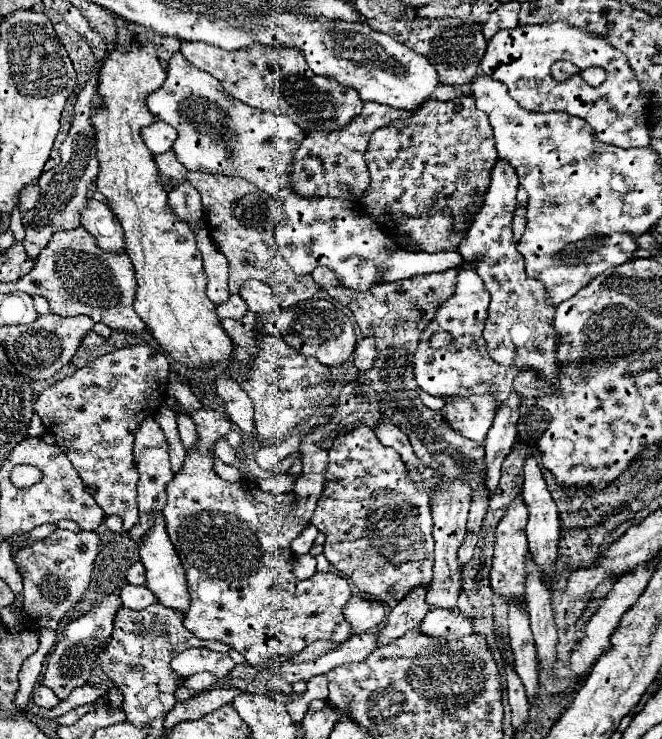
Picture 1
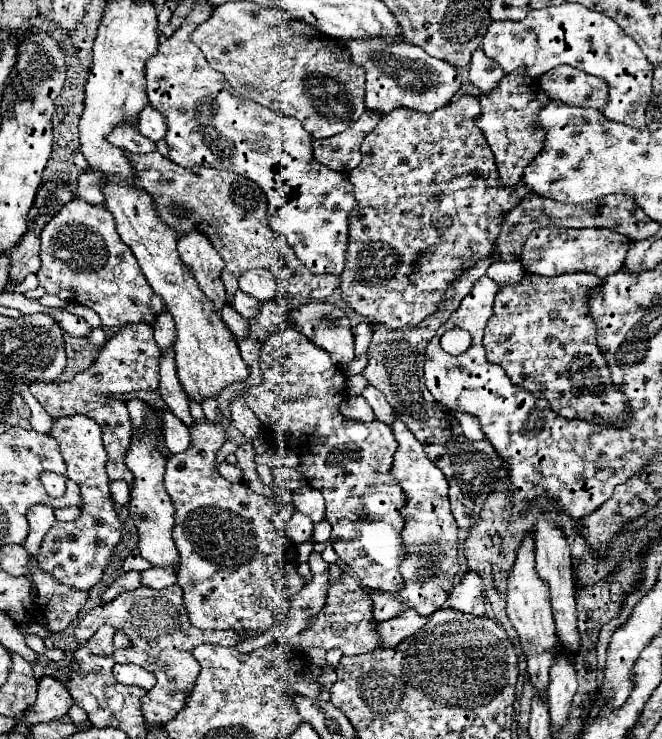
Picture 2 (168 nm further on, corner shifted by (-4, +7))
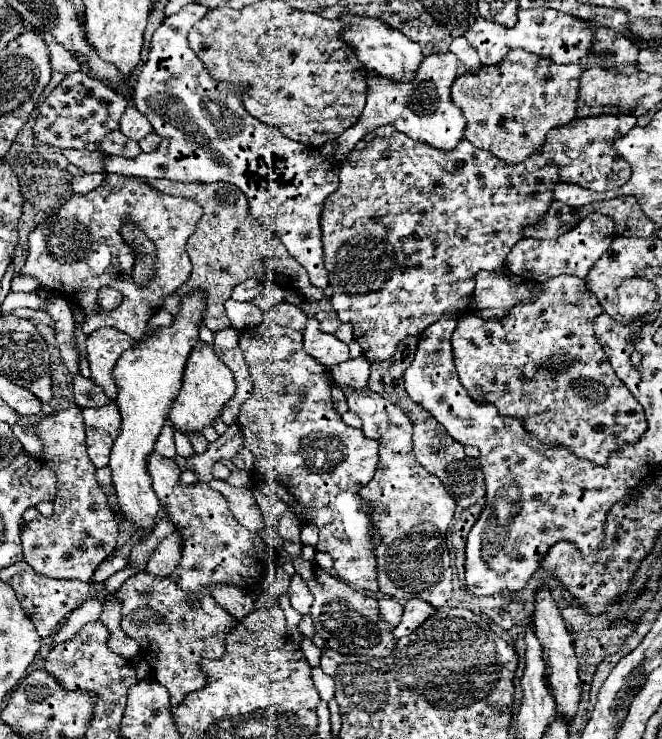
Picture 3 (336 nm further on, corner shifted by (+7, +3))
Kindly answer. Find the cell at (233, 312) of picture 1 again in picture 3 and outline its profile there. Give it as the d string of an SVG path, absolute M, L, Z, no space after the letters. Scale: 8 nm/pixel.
M227 299L225 311L227 311L231 325L239 331L245 331L249 327L257 327L263 321L261 311L253 303L237 303L233 299Z

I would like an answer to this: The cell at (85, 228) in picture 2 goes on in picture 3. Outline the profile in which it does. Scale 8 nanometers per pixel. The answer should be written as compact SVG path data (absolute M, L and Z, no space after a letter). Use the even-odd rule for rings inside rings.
M113 173L111 179L105 179L103 185L97 187L95 191L91 191L87 195L73 195L57 213L49 215L49 219L45 217L45 221L39 223L31 231L31 235L29 235L29 255L27 255L27 261L25 261L23 269L19 271L19 275L37 279L39 289L45 289L45 291L51 291L53 295L65 297L71 305L83 309L85 311L85 321L81 323L81 331L85 335L93 333L99 327L115 327L115 329L131 335L133 339L141 341L141 337L147 329L147 321L161 307L161 299L167 297L169 293L173 293L181 283L185 283L185 279L191 273L191 261L189 261L189 255L185 251L185 245L187 245L187 239L193 235L201 215L203 215L203 209L193 199L165 195L165 193L149 187L145 181L141 181L137 177L125 177L125 175L115 175ZM125 217L129 217L134 224L145 231L156 246L155 279L145 289L137 287L133 283L133 277L131 277L135 259L133 259L133 253L129 251L127 243L121 237L121 223L123 223ZM103 287L113 287L113 289L123 293L121 305L115 307L113 311L105 311L97 303L99 289L103 289Z

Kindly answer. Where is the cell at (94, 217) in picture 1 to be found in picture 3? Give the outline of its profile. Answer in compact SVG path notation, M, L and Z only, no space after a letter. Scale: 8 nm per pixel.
M85 173L85 175L77 175L77 177L73 177L71 179L71 189L75 191L75 193L89 193L89 191L93 191L93 189L97 189L101 183L103 183L103 179L105 179L105 175L99 175L99 173Z

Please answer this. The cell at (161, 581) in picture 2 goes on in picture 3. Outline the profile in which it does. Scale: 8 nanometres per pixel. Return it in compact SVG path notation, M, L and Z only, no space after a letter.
M171 533L163 539L163 543L151 555L145 571L149 571L149 575L167 577L173 573L179 559L181 559L181 539Z

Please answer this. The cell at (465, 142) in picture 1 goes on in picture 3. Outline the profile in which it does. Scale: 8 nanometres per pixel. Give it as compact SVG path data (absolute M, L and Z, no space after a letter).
M599 115L599 117L589 117L589 119L575 117L571 123L567 123L563 127L555 127L553 131L549 131L545 145L537 153L533 153L527 161L523 161L519 165L507 165L501 159L495 159L489 151L483 151L483 149L471 145L467 139L461 139L461 143L453 151L437 151L437 149L433 149L433 147L429 147L421 141L409 139L405 133L397 131L391 123L381 125L381 127L377 127L377 131L371 131L369 135L365 135L365 139L361 139L357 143L357 147L353 147L353 151L349 153L349 159L345 159L341 163L339 189L327 199L325 209L321 213L325 267L329 271L329 283L333 287L331 305L335 309L337 317L343 323L353 325L353 335L355 335L355 341L361 345L363 355L371 363L379 363L379 361L391 357L395 353L395 345L401 339L405 339L407 335L421 333L425 327L435 323L441 315L461 311L463 297L469 295L475 289L475 283L473 283L475 273L479 269L499 271L505 265L505 257L509 255L511 247L521 239L521 229L529 223L535 223L549 209L549 205L553 201L553 185L557 181L571 181L571 183L577 183L581 187L589 187L591 191L609 191L609 189L621 187L631 175L631 167L613 151L609 141L625 135L625 131L629 131L635 125L637 125L637 119L633 115Z

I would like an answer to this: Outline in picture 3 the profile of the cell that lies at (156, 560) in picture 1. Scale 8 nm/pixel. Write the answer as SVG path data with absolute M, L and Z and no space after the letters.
M191 293L181 301L181 311L173 319L171 327L157 329L153 337L149 337L147 341L139 341L135 349L125 351L117 361L117 367L113 369L113 377L119 385L117 405L123 423L111 449L109 469L113 473L113 485L117 489L121 513L129 523L133 523L137 531L143 533L143 539L151 535L157 523L157 515L161 511L159 499L151 487L145 459L149 459L149 453L155 447L159 431L165 425L165 411L169 411L173 403L173 395L177 395L177 391L181 389L185 361L193 345L199 341L199 325L203 321L201 319L203 309L205 303L201 295Z

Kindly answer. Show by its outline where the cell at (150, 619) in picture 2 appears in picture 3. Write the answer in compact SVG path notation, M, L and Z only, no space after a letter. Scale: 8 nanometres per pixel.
M145 571L129 577L121 589L115 593L117 603L121 605L121 629L139 643L143 659L149 663L153 677L169 691L171 695L171 707L177 707L177 703L183 703L185 695L193 689L201 689L205 685L205 675L199 669L199 659L219 659L225 653L225 635L237 625L237 619L229 615L225 609L217 605L215 599L211 599L207 593L205 597L195 605L189 607L185 601L185 593L169 579L169 577L153 577Z

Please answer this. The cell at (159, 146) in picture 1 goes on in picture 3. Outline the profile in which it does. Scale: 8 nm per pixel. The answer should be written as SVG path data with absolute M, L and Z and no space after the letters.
M127 105L127 111L121 117L121 133L133 141L141 141L149 131L153 131L149 119L137 111L137 107Z

